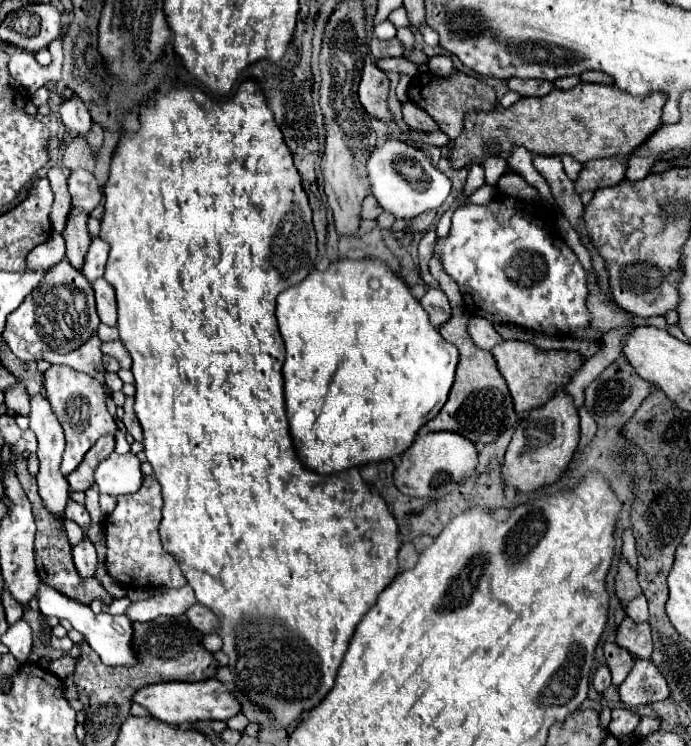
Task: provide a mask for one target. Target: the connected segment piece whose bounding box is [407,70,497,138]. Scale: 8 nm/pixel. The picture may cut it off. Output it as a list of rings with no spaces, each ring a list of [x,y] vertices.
[[[421,70],[413,76],[413,80],[407,88],[407,96],[411,102],[415,102],[419,108],[423,108],[449,138],[457,138],[461,134],[463,116],[467,112],[487,112],[497,106],[495,90],[489,84],[485,84],[483,80],[479,80],[475,76],[463,74],[459,70],[453,70],[449,76],[437,76],[429,70]]]

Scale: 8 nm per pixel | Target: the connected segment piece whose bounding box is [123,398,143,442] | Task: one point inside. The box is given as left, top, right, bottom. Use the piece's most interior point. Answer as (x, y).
(130, 420)

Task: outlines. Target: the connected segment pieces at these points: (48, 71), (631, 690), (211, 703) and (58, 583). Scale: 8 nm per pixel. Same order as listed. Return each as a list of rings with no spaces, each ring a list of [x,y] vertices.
[[[62,28],[59,38],[54,40],[49,46],[48,50],[52,54],[52,62],[47,68],[39,66],[37,60],[33,58],[33,54],[27,52],[11,52],[9,56],[9,74],[21,82],[27,92],[33,96],[41,86],[49,84],[49,82],[57,82],[62,77],[63,65],[63,49],[62,41],[66,30]]]
[[[635,660],[631,674],[619,686],[619,694],[623,704],[643,706],[669,698],[669,686],[651,660]]]
[[[209,678],[203,682],[159,682],[159,684],[147,684],[145,688],[139,688],[133,696],[133,700],[141,706],[145,706],[155,718],[175,724],[175,726],[189,726],[199,720],[229,720],[231,716],[241,712],[241,704],[237,698],[217,680]]]
[[[19,458],[17,460],[17,476],[19,476],[19,482],[27,494],[27,498],[31,500],[33,504],[33,516],[35,516],[35,524],[37,524],[37,536],[35,536],[35,564],[37,564],[37,574],[41,578],[41,582],[57,588],[59,592],[63,592],[65,596],[69,596],[71,600],[77,600],[81,604],[91,604],[93,600],[103,600],[105,604],[111,604],[113,596],[101,586],[99,580],[95,578],[85,578],[81,580],[81,576],[77,574],[75,570],[75,564],[73,564],[73,558],[71,558],[71,546],[67,542],[67,536],[61,532],[61,526],[57,524],[57,520],[53,520],[49,516],[49,512],[45,510],[39,494],[37,494],[37,482],[35,478],[27,472],[25,468],[25,458]]]

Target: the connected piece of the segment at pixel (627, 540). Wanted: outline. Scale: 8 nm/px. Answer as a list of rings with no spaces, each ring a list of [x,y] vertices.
[[[629,528],[623,532],[623,550],[621,550],[621,554],[625,556],[625,560],[629,558],[629,562],[631,562],[633,568],[637,568],[637,558],[635,558],[635,538],[633,538],[633,534],[631,534]]]

